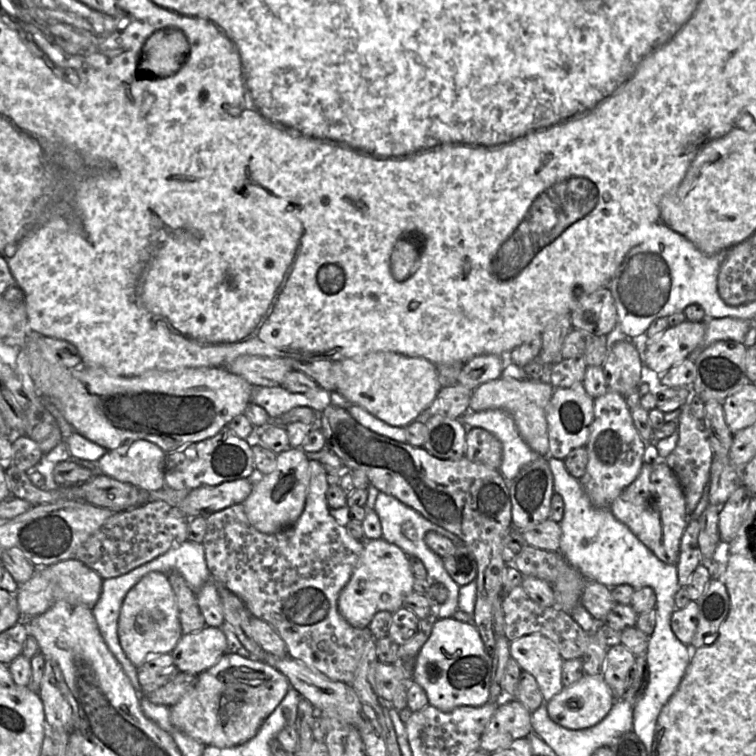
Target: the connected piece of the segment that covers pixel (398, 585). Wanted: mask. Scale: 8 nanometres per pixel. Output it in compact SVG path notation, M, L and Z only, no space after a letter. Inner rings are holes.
M363 539L363 551L349 581L338 596L340 615L356 628L368 627L379 611L396 612L405 597L414 591L415 575L408 556L397 545L379 539Z

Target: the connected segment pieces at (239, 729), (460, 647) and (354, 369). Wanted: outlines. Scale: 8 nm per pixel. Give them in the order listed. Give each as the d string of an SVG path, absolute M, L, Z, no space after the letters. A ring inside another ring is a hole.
M225 653L215 665L197 675L194 685L170 707L170 721L178 730L206 746L241 745L257 734L290 687L287 677L268 663Z
M453 617L438 618L417 656L412 680L424 689L430 705L449 712L461 706L486 704L490 700L492 671L493 659L473 622L457 621Z
M373 352L333 361L336 393L391 426L405 427L433 402L442 388L436 366L422 357L395 352Z

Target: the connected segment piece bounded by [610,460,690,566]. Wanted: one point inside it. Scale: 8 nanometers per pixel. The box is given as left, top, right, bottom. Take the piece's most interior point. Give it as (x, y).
(653, 506)

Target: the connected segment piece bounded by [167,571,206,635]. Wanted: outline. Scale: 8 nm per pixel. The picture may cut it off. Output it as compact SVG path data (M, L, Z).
M169 572L167 578L176 599L182 634L186 635L201 630L206 623L198 607L196 593L178 572Z

